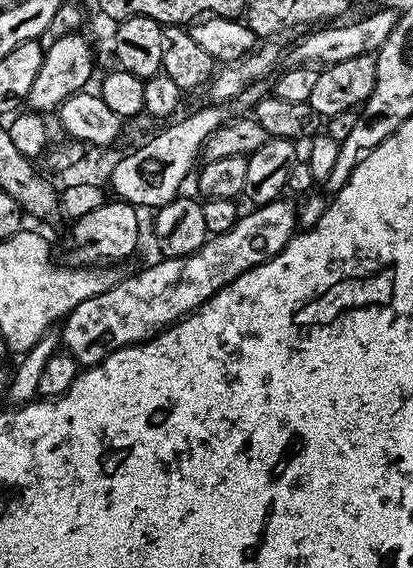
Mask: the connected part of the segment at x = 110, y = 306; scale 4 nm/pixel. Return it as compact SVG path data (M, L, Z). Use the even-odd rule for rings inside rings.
M287 199L261 205L247 212L251 213L245 214L244 217L242 214L233 223L233 227L229 227L229 231L208 236L206 243L196 253L184 257L164 257L163 261L156 265L148 264L143 267L147 269L133 274L132 277L124 276L113 287L109 287L109 291L93 295L93 299L85 299L85 303L77 303L77 307L73 307L73 311L68 313L62 322L62 348L70 353L72 359L78 361L80 366L90 367L104 361L113 351L150 341L156 333L169 325L174 325L197 307L201 307L209 298L217 295L217 291L233 283L233 279L245 275L245 271L274 259L295 238L295 209Z

